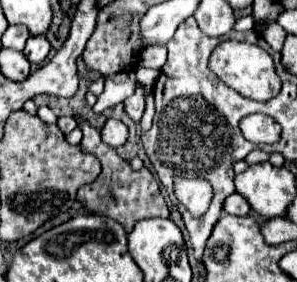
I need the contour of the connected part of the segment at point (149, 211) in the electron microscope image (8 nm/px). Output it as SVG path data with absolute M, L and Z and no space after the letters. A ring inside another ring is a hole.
M73 114L77 126L81 128L83 132L83 150L85 152L91 152L95 154L101 164L103 164L103 170L99 174L99 178L91 184L85 184L83 188L79 188L79 194L77 194L77 200L91 212L95 214L105 214L113 220L117 220L119 224L123 224L123 228L127 232L131 232L131 228L135 226L135 222L143 220L143 218L153 218L153 216L161 216L161 218L169 218L169 208L159 192L159 184L155 180L155 176L143 168L143 170L133 170L131 166L125 166L125 160L107 144L103 144L101 136L99 136L99 130L93 128L87 120L83 120L81 116Z

